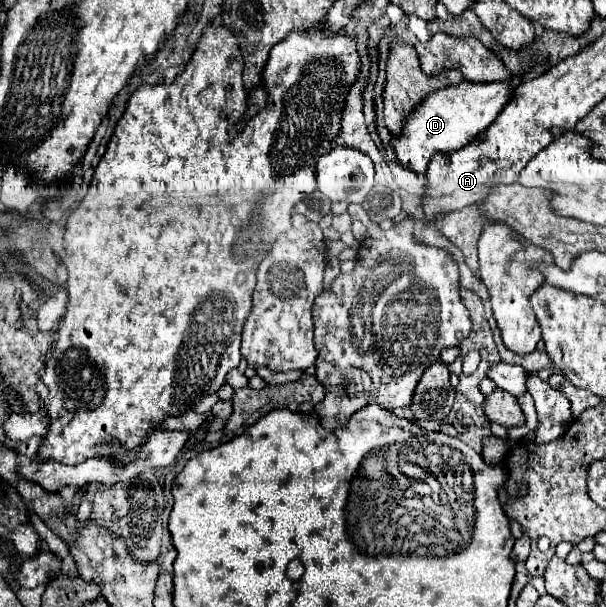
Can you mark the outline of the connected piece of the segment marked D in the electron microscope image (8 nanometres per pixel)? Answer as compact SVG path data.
M461 81L461 85L453 85L447 89L441 89L437 93L431 93L417 109L405 119L403 133L399 137L393 137L391 145L397 153L397 159L403 167L409 167L411 171L423 175L429 159L441 151L441 153L453 153L473 141L477 133L485 131L487 125L499 115L501 107L511 99L513 87L507 83L479 83L473 85L469 81Z

